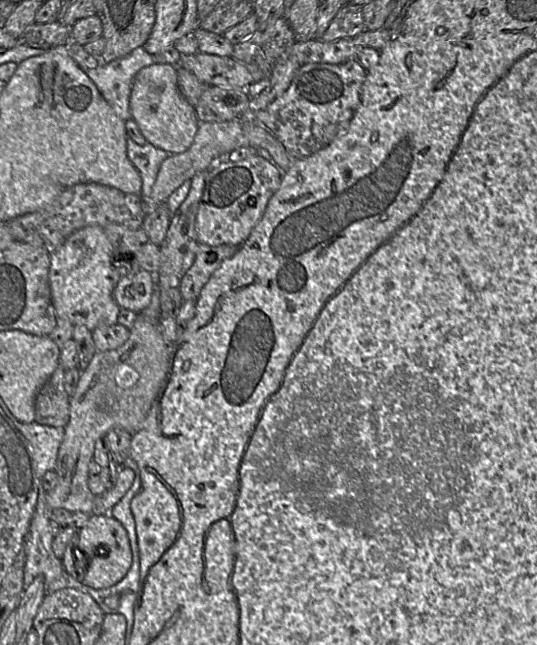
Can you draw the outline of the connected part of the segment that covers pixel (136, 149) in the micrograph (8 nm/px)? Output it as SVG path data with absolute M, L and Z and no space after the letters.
M128 137L127 156L140 173L142 179L142 199L148 198L151 195L161 164L170 155L173 154L159 149L149 142L141 145Z

